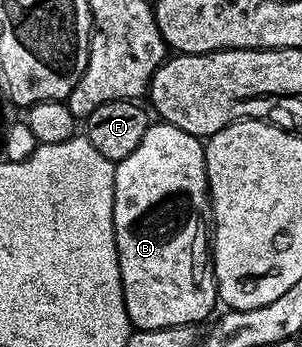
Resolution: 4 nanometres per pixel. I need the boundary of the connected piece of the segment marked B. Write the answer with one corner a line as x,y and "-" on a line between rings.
166,123
148,124
141,143
115,165
113,227
125,311
135,329
198,326
217,306
215,266
209,252
211,195
207,187
204,142

